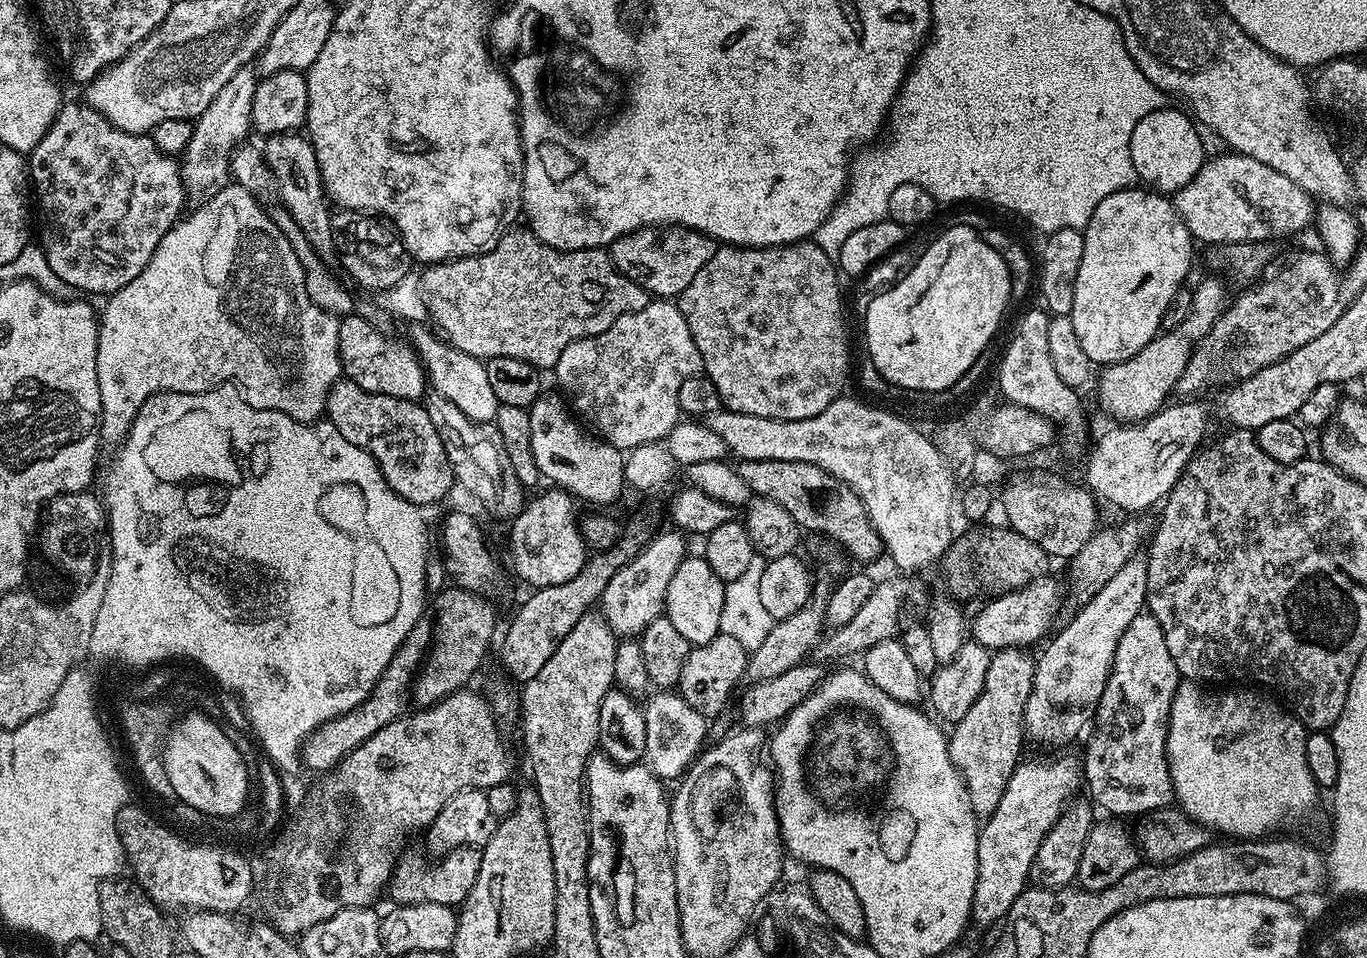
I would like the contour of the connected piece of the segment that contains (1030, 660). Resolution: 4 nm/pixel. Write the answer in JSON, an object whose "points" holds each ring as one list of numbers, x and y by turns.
{"points":[[1012,647,997,649,993,653,982,694,970,706,962,722,953,725,948,736,951,761,963,774,972,809,980,818,986,818,998,806,1022,754,1025,708,1033,688,1035,668,1035,657,1026,652,1029,651]]}

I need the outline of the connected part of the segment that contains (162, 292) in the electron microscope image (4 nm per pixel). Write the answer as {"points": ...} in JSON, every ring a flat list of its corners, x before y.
{"points":[[229,182,220,189,219,192,215,192,207,200,203,201,199,205,200,208,197,212,192,213,190,216,185,215,183,219,172,225,172,229,162,238,162,242,158,242,158,246,154,250,154,254,150,258,150,262,142,270,142,274,138,274,138,278,134,278,134,282,126,282,126,286,122,286,122,290,111,293,103,301,104,312,99,313,98,327,100,333,98,334,98,350,96,351,96,369,98,370,98,394,100,395,100,438,105,445,113,444,113,446,119,446,123,444,124,439,128,436,130,426,134,422,134,418,138,414,138,410,151,398,157,396,160,392,209,392,212,388,218,388,222,384,235,381,237,385,242,389,244,393,244,401,250,406,254,406,258,410,274,410,275,412,281,412,286,414,290,418,294,418,298,422,303,424,310,424,319,421,321,417,325,415,328,407,328,395,330,390,336,384,337,380,341,379,342,369,340,367,340,355,338,354,338,330,340,329,340,320,336,316,327,312,326,310,315,305,311,300,309,294,307,294,306,286,304,285,304,270,302,263,298,260,297,255,290,242,287,240,287,235,282,234,278,230,278,226,272,221,269,213,266,211,265,205,259,204,260,200,248,189,244,188,240,184,235,182]]}

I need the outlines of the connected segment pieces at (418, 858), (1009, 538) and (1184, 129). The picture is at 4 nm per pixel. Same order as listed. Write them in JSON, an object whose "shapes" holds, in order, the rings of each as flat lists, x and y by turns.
{"shapes":[[[476,846,455,848,439,857,437,864,428,868,428,860,420,852,405,851,397,859,396,867,392,870,392,878,388,881,387,895,392,895,397,905,421,904,422,902,438,902,459,906,470,894,480,869,481,849]],[[1007,526,1001,528,988,528,985,532,972,532,969,536,964,536,955,541,948,550,948,555,942,561,942,568,948,571,948,580,952,584,960,587,960,592,968,596,971,592,976,592,980,584,984,588,989,588,992,594,1003,594,1013,592,1015,588,1024,588,1031,580,1036,580,1049,571,1049,557,1044,555,1044,551,1034,542,1022,538,1022,534,1013,532]],[[1171,106,1156,108,1150,114,1146,114,1146,118,1142,118,1142,122,1138,122,1138,126,1134,126,1130,134,1130,158,1134,162,1137,177,1149,189,1161,194,1175,194,1182,186,1186,186,1186,182,1190,182,1190,178,1198,174,1198,170,1206,159,1204,144,1200,141,1199,134,1196,133,1197,125,1193,117,1187,111,1184,112,1175,112]]]}

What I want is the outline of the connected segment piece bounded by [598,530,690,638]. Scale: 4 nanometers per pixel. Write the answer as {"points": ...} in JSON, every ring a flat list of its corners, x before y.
{"points":[[679,530,672,532,657,531,652,541,630,561,614,578,610,578,610,586,600,596,598,605,602,618,612,627,620,638,636,638,654,622,654,618,664,615,666,589,670,587,670,578,674,578,678,566,682,566,690,548,685,533]]}

